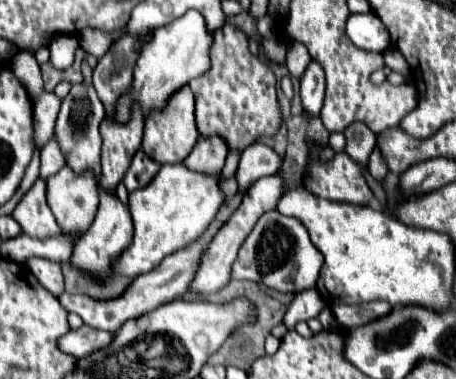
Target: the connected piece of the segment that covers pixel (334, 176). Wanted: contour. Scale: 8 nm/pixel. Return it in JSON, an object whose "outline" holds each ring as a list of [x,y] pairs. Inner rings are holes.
{"outline":[[[336,153],[328,163],[310,161],[306,189],[322,199],[368,205],[374,195],[362,175],[364,169],[366,167],[356,165],[346,153]]]}

